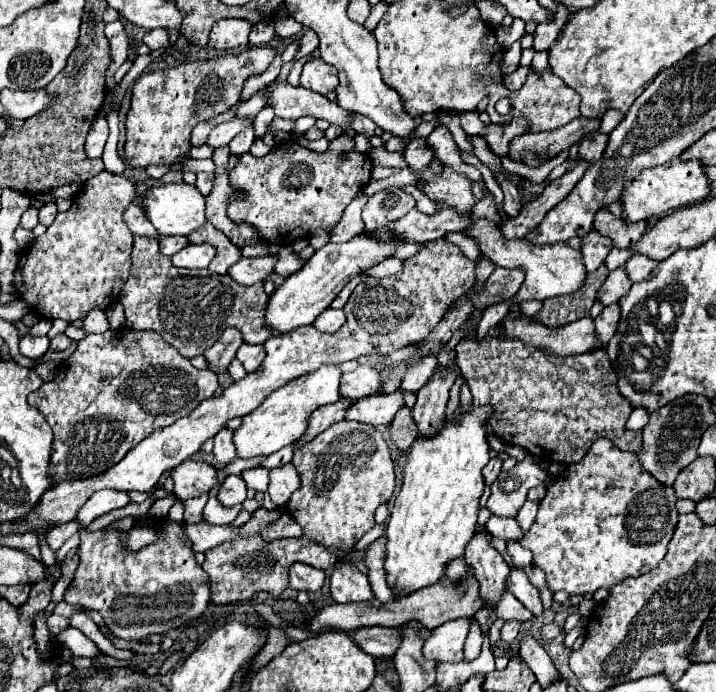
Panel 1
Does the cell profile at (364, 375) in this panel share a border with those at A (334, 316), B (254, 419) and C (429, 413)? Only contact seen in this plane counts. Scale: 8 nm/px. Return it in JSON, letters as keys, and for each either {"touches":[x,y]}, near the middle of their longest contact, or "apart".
{"A":"apart","B":{"touches":[339,385]},"C":"apart"}

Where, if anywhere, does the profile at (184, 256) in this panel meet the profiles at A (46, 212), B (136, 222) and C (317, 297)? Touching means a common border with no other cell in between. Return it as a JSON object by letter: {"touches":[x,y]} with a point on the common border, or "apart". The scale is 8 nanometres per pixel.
{"A":"apart","B":"apart","C":"apart"}

